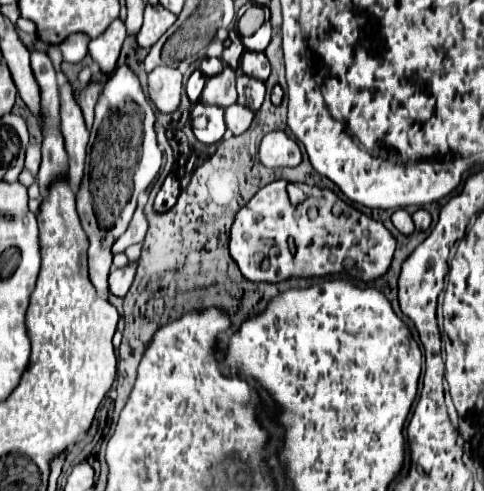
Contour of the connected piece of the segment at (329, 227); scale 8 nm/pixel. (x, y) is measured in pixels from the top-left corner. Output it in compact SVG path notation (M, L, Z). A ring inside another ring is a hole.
M276 180L260 188L232 222L228 250L246 280L282 282L290 276L348 274L370 282L390 268L396 240L382 222L346 204L332 190L306 184L302 184L302 190L310 198L300 206L292 206L286 184L286 180Z

